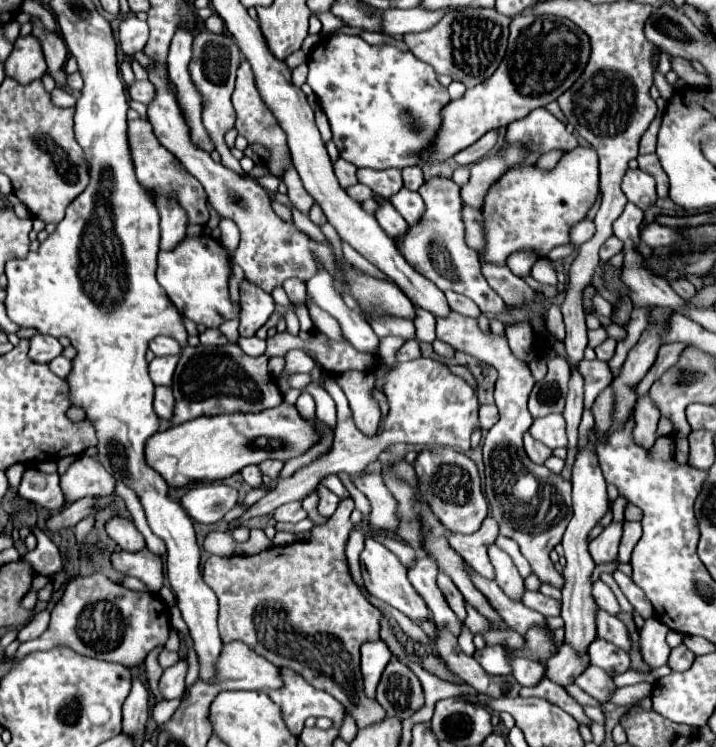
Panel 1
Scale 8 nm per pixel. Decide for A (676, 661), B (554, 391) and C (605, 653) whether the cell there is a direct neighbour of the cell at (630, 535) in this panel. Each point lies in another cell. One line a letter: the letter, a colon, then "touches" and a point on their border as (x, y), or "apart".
A: apart
B: apart
C: apart

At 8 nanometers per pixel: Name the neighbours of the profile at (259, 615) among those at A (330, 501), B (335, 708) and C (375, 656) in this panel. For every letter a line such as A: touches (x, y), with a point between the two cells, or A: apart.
A: touches (336, 508)
B: touches (315, 687)
C: touches (361, 671)

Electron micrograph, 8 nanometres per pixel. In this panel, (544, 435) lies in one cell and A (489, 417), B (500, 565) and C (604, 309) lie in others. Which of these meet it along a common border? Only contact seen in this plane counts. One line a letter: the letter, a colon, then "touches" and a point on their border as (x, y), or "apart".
A: apart
B: apart
C: apart

